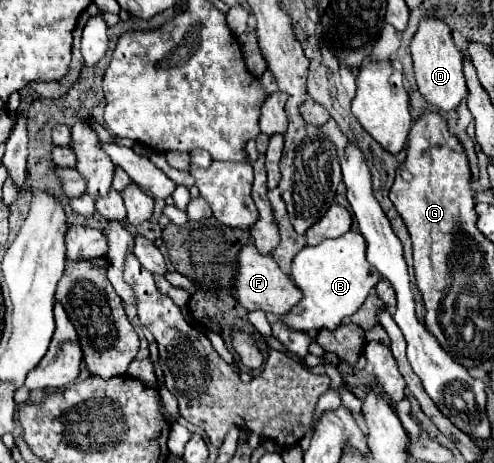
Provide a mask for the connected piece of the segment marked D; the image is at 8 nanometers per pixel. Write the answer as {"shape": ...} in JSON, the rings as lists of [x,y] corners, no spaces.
{"shape":[[[426,18],[420,22],[420,28],[414,34],[410,50],[412,50],[412,60],[414,60],[416,84],[422,98],[444,112],[456,110],[460,102],[468,96],[468,88],[464,82],[464,72],[462,72],[464,56],[452,40],[452,30],[448,30],[448,26],[436,18]]]}

